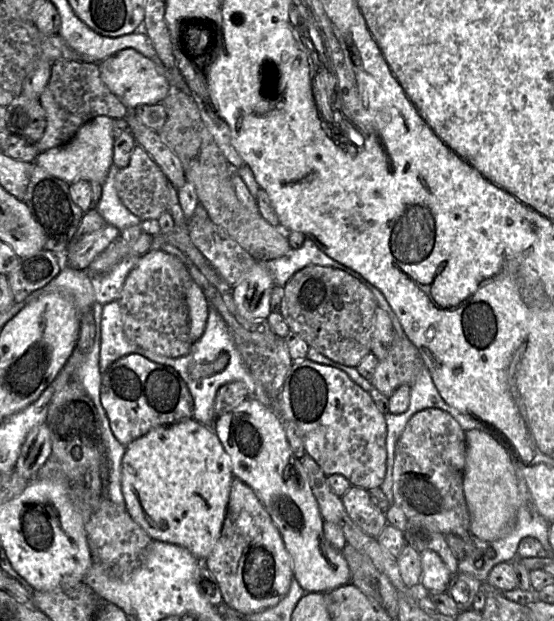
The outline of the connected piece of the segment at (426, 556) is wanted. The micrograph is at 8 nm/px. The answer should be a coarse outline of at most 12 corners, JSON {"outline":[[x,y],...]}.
{"outline":[[420,552],[421,587],[427,593],[448,590],[452,575],[440,556]]}

